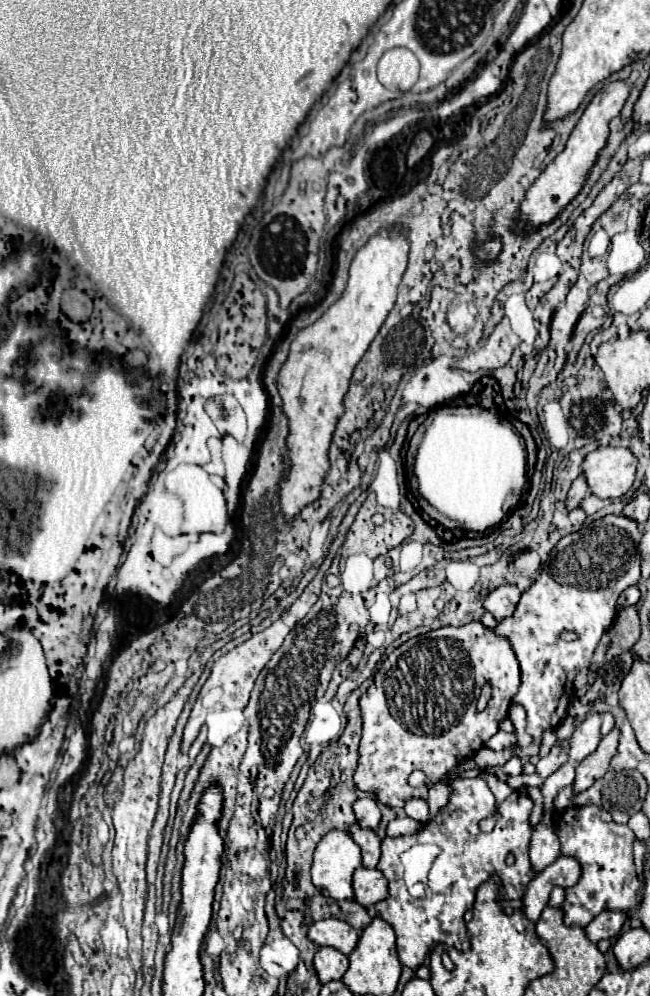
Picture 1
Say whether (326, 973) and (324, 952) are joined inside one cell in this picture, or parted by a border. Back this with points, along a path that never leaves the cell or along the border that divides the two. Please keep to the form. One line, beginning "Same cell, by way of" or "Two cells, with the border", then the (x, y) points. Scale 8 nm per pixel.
Same cell, by way of (333, 962)

